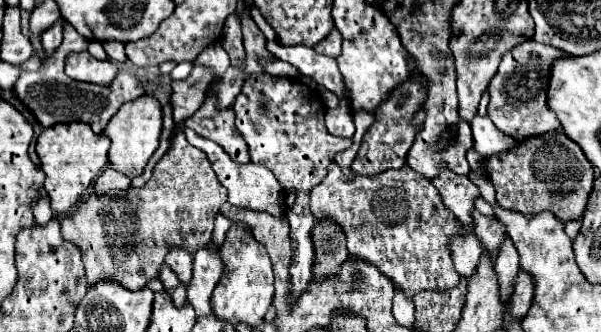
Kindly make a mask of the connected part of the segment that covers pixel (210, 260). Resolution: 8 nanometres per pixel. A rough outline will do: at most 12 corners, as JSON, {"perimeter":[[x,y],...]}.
{"perimeter":[[209,245],[193,257],[187,303],[211,315],[211,293],[221,277],[219,251]]}

